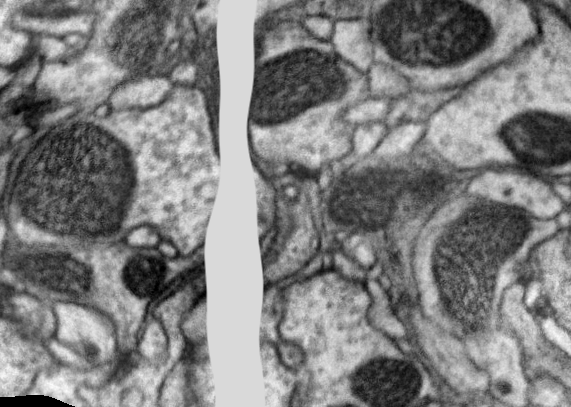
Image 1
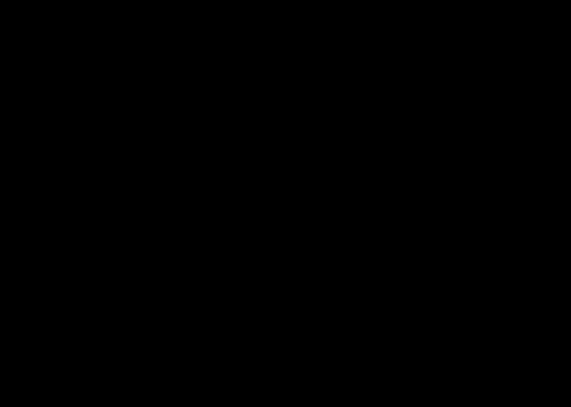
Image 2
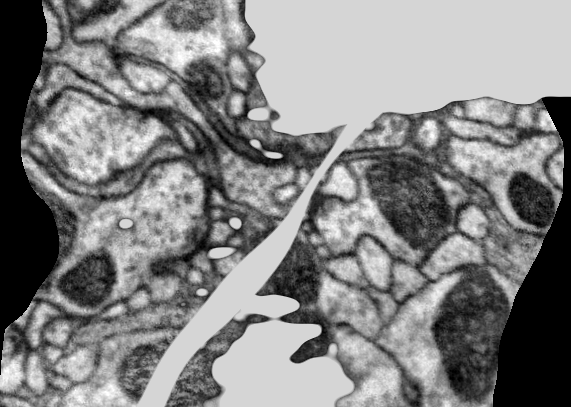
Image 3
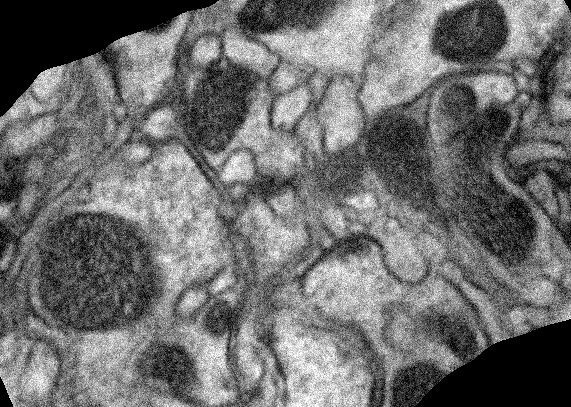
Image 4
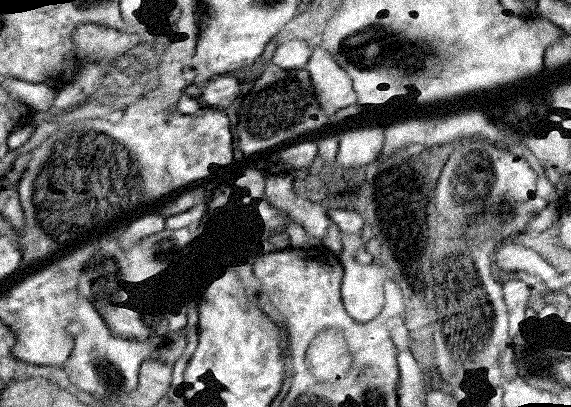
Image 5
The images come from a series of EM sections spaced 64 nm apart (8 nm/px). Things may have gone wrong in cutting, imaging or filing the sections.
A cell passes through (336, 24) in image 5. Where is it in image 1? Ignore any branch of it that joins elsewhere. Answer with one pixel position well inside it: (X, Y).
(441, 32)

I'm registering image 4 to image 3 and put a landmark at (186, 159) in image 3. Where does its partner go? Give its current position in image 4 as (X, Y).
(297, 301)

